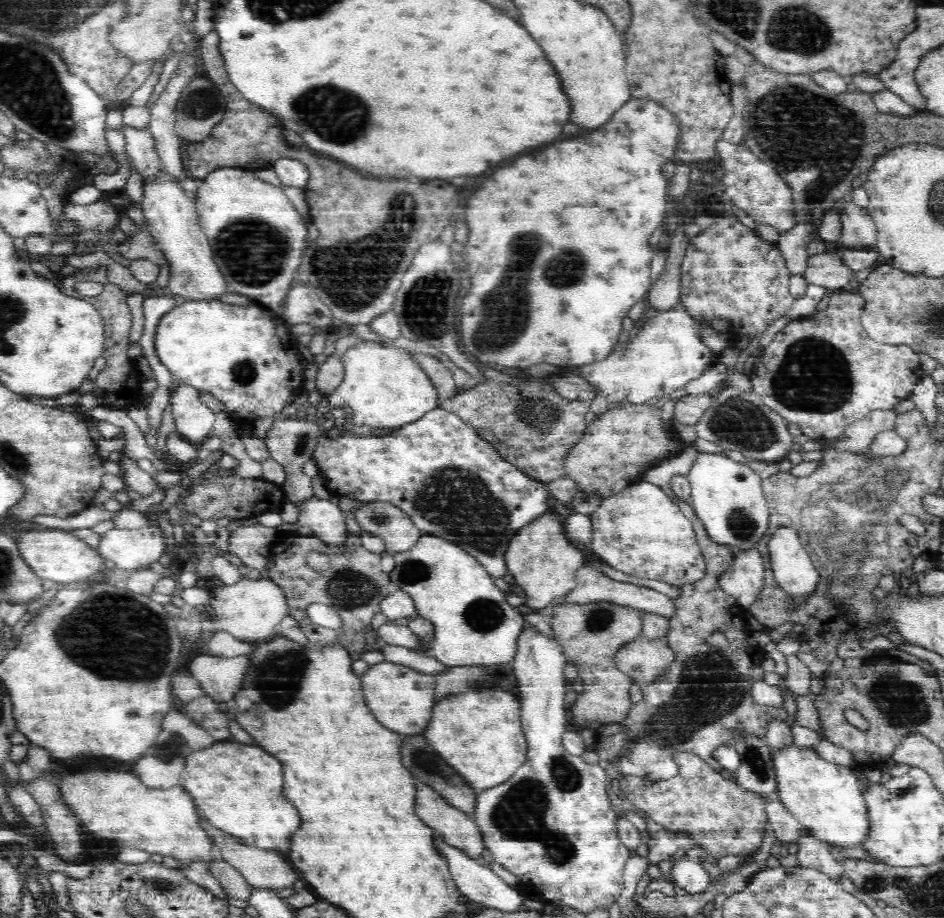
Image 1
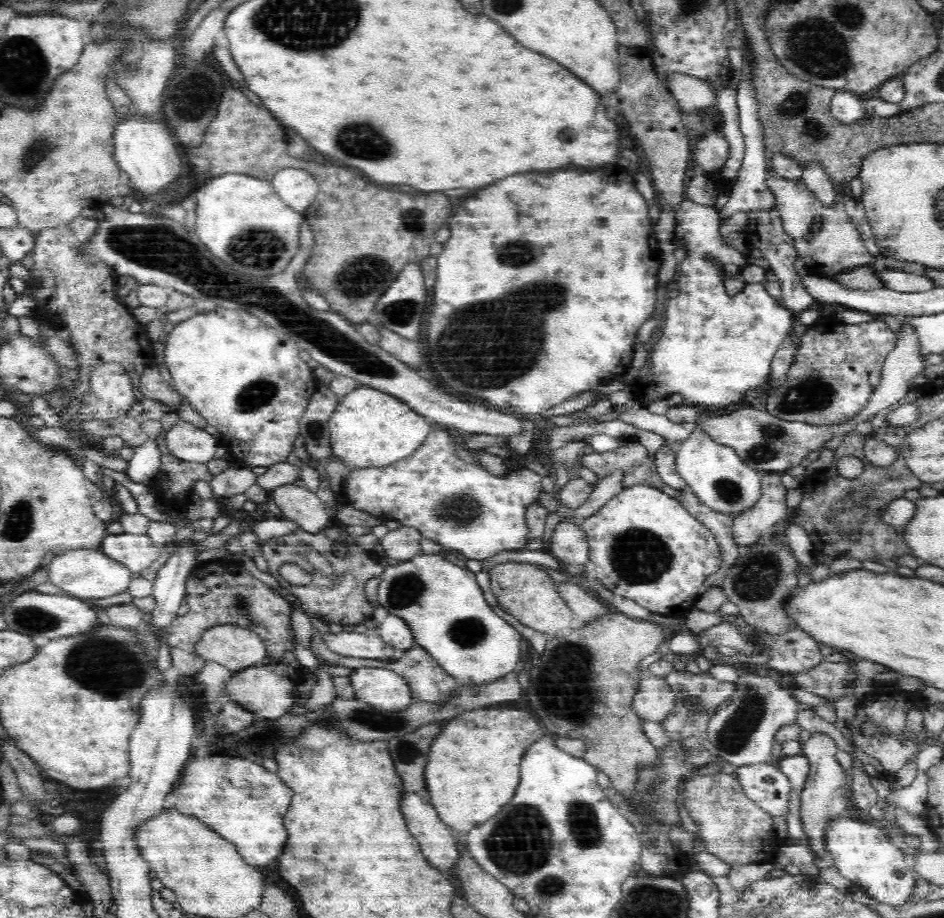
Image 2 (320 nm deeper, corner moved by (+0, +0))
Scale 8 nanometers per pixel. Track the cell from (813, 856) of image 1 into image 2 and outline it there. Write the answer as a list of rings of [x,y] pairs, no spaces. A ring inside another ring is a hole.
[[[814,733],[802,743],[802,754],[808,759],[808,776],[804,780],[804,786],[800,794],[800,819],[803,832],[810,847],[817,858],[826,856],[824,846],[825,820],[833,814],[846,810],[846,803],[851,797],[851,779],[847,770],[838,760],[838,748],[834,739],[823,733]]]

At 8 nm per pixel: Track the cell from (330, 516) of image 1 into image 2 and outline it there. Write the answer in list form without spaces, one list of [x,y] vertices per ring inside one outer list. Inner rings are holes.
[[[300,482],[279,486],[270,494],[284,516],[303,531],[318,534],[330,522],[328,505]]]

